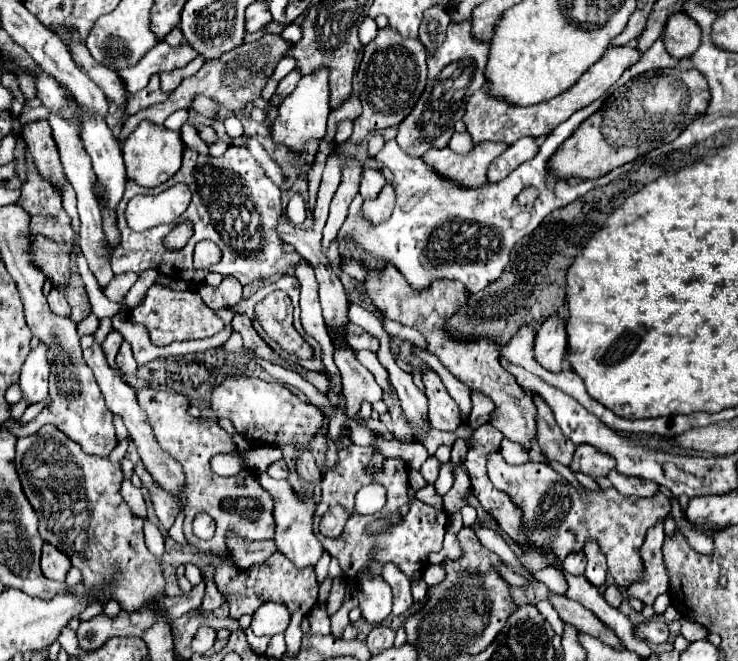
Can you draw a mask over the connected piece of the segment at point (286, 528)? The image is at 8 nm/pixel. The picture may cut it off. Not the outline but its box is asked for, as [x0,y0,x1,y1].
[257,472,323,568]

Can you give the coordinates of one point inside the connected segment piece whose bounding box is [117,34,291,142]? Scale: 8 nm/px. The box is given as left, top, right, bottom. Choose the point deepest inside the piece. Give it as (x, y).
(238, 77)

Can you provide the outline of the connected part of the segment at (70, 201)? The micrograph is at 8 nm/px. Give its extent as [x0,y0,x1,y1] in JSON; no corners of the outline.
[63,180,79,232]

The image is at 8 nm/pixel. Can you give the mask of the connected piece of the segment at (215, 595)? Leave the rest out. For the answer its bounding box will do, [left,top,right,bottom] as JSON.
[201,573,225,611]

